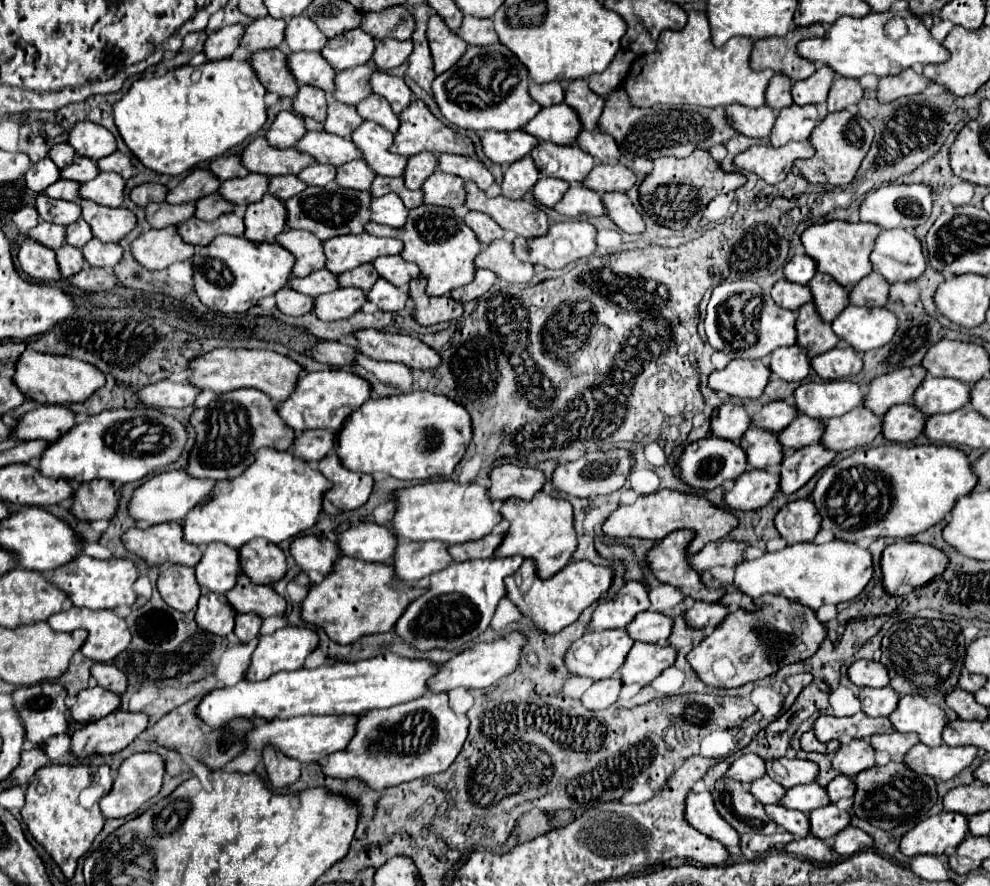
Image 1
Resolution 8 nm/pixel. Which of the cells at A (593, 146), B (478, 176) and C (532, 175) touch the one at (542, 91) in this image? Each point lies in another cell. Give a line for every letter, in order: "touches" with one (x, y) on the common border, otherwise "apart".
A: apart
B: apart
C: apart

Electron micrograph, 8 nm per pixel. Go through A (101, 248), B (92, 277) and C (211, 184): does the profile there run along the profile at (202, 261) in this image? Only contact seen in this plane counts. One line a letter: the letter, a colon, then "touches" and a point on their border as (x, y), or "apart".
A: apart
B: apart
C: apart

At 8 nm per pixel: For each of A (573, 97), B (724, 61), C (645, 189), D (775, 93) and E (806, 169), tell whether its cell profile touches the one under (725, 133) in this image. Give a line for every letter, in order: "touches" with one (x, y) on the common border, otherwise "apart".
A: touches (601, 112)
B: touches (667, 103)
C: touches (680, 157)
D: apart
E: apart

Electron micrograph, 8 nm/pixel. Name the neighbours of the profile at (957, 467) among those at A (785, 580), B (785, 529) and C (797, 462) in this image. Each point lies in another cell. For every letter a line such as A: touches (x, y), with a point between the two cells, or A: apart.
A: touches (843, 539)
B: touches (817, 510)
C: touches (831, 463)

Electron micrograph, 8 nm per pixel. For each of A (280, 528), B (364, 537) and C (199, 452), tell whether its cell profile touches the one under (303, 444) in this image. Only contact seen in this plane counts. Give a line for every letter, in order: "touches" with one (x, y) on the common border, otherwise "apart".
A: touches (302, 458)
B: apart
C: touches (294, 441)

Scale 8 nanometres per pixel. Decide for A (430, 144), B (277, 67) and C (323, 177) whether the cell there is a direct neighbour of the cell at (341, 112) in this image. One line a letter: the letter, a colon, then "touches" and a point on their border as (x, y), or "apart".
A: apart
B: apart
C: apart

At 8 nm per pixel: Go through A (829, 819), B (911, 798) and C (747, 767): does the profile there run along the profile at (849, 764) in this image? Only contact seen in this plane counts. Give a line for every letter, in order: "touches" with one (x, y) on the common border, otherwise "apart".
A: apart
B: touches (864, 770)
C: apart

